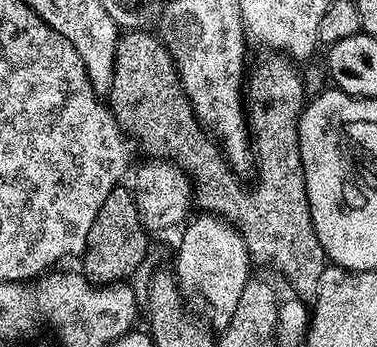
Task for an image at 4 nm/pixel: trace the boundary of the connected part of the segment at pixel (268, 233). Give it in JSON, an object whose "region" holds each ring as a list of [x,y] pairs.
{"region":[[[147,29],[143,30],[129,30],[121,33],[118,44],[116,45],[116,51],[114,52],[114,80],[110,84],[108,93],[106,95],[106,105],[111,110],[116,122],[119,124],[121,130],[125,131],[129,139],[134,140],[135,145],[152,160],[163,160],[166,162],[173,162],[175,166],[179,166],[181,170],[187,173],[191,179],[191,186],[194,191],[194,206],[197,211],[214,214],[214,208],[216,208],[216,214],[222,212],[222,218],[225,218],[230,225],[235,228],[243,237],[246,248],[248,249],[248,257],[253,263],[256,262],[260,266],[269,266],[272,270],[277,270],[286,281],[292,285],[291,293],[295,297],[299,298],[305,303],[311,303],[318,296],[318,284],[322,284],[322,272],[326,265],[326,259],[324,256],[324,249],[322,244],[318,240],[318,232],[314,232],[314,220],[310,216],[310,200],[306,196],[306,176],[304,175],[304,169],[302,168],[302,152],[300,151],[300,145],[298,144],[298,126],[300,124],[300,113],[303,112],[306,105],[306,78],[300,70],[295,61],[287,56],[268,56],[265,62],[260,62],[256,67],[251,67],[250,73],[246,78],[246,113],[247,123],[250,127],[251,137],[254,139],[254,153],[255,153],[255,167],[254,177],[256,176],[256,183],[252,187],[243,186],[239,182],[241,180],[238,174],[231,169],[227,160],[224,158],[224,154],[219,145],[206,133],[204,127],[201,126],[199,120],[196,118],[194,111],[191,108],[191,102],[183,92],[183,88],[180,86],[179,72],[176,71],[176,65],[174,60],[170,56],[170,52],[160,41],[159,37],[155,33],[148,34]]]}

